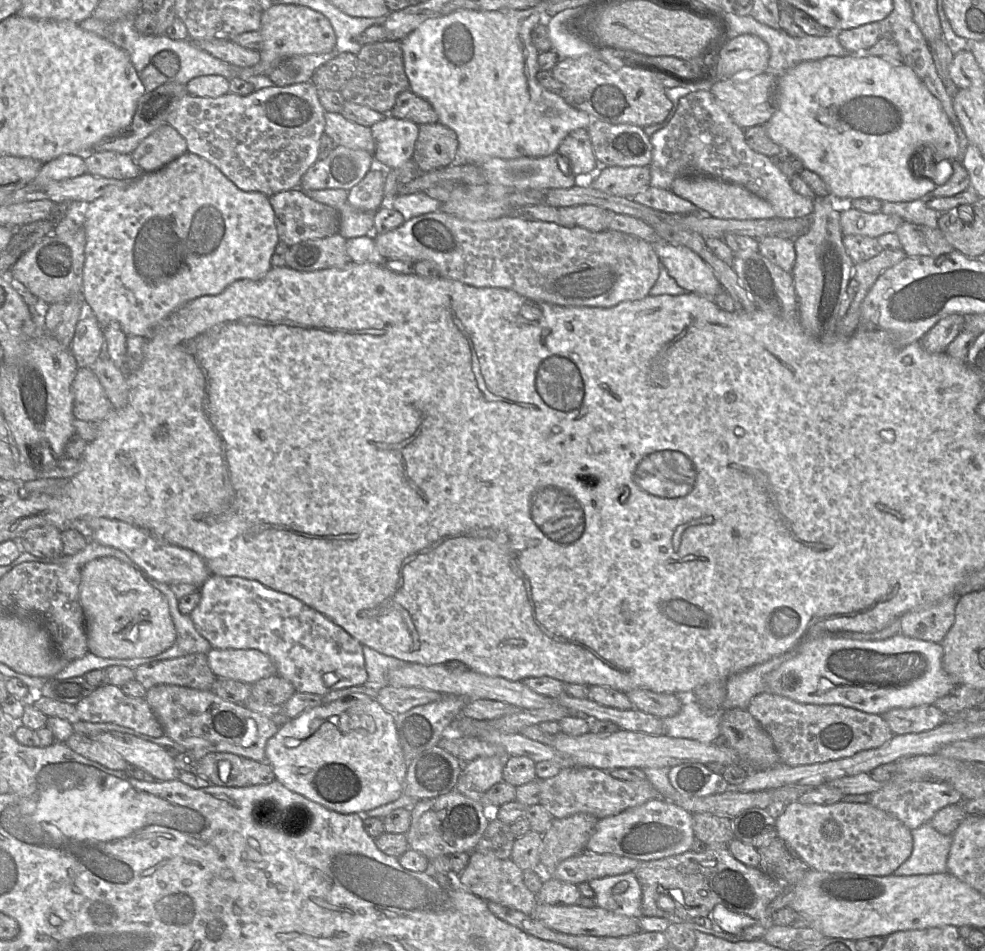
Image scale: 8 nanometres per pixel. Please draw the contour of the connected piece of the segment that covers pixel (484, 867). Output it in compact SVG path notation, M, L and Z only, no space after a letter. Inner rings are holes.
M472 851L467 866L456 878L456 884L485 901L498 903L526 915L532 915L538 905L537 896L527 888L523 881L523 871L510 858L499 859Z

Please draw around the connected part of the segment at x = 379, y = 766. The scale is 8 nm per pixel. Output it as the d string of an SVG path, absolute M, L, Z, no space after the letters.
M361 693L350 695L347 698L334 701L330 704L315 707L288 720L285 724L280 726L277 732L267 741L265 747L265 761L270 764L275 779L284 787L325 808L341 814L365 813L374 808L393 802L404 794L407 763L398 738L395 715L386 711L374 698Z

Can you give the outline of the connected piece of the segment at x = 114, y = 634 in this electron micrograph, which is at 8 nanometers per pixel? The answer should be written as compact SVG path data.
M99 557L82 567L80 603L85 617L89 652L101 658L155 656L170 648L176 629L165 596L134 565L116 557Z

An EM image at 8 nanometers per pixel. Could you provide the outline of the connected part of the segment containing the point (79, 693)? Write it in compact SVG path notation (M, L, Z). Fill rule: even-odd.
M84 676L66 679L48 678L40 690L42 696L76 705L90 695L95 686L88 683Z

